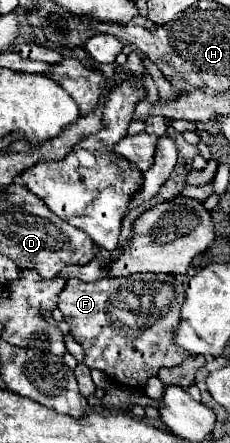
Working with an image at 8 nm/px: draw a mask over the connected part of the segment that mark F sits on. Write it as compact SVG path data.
M132 274L96 282L70 278L58 296L58 308L70 326L70 334L84 348L84 364L134 388L144 388L146 380L156 376L160 368L178 366L190 356L172 342L182 302L184 284L180 286L176 276L158 274Z

